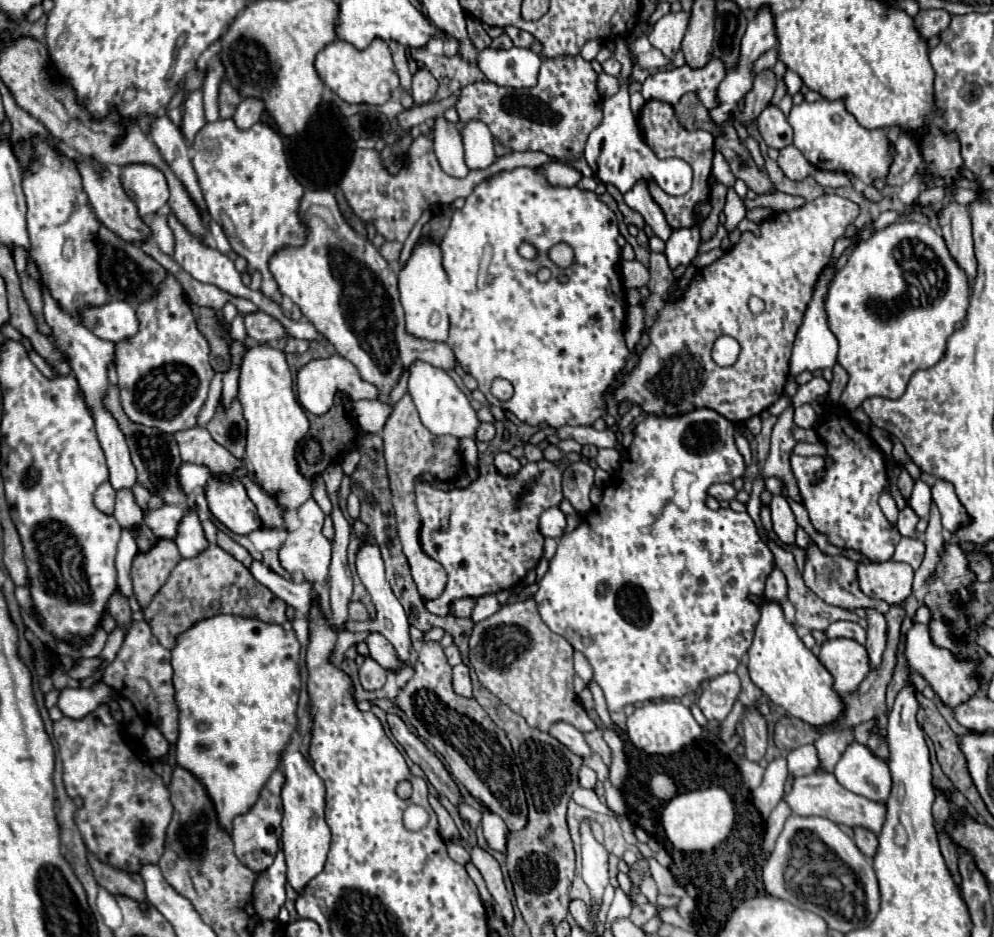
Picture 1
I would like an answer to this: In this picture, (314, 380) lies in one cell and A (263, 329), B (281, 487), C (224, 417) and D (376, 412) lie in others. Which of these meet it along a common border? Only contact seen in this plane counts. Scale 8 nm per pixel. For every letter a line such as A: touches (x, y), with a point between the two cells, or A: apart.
A: apart
B: touches (297, 396)
C: apart
D: touches (366, 399)

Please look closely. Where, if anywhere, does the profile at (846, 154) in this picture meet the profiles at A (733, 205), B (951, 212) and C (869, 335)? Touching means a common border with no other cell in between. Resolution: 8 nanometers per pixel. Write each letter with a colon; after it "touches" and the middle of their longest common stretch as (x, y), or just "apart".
A: apart
B: apart
C: apart

